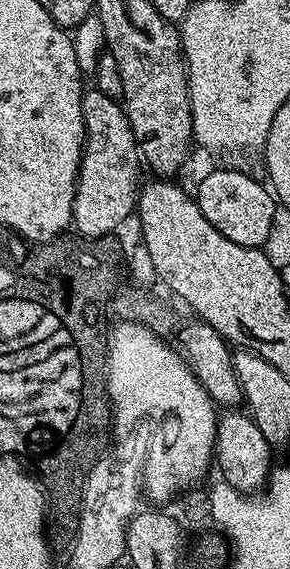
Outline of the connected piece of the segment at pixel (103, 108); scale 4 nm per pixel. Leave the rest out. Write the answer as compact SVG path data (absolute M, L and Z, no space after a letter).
M90 88L82 95L82 115L86 129L86 143L82 146L82 159L78 169L78 183L74 189L74 203L72 204L72 226L83 238L103 238L106 234L114 234L117 226L126 217L135 213L138 205L138 191L140 181L138 177L144 171L140 161L138 145L132 132L132 124L128 124L126 109L121 101L104 96L104 93Z

